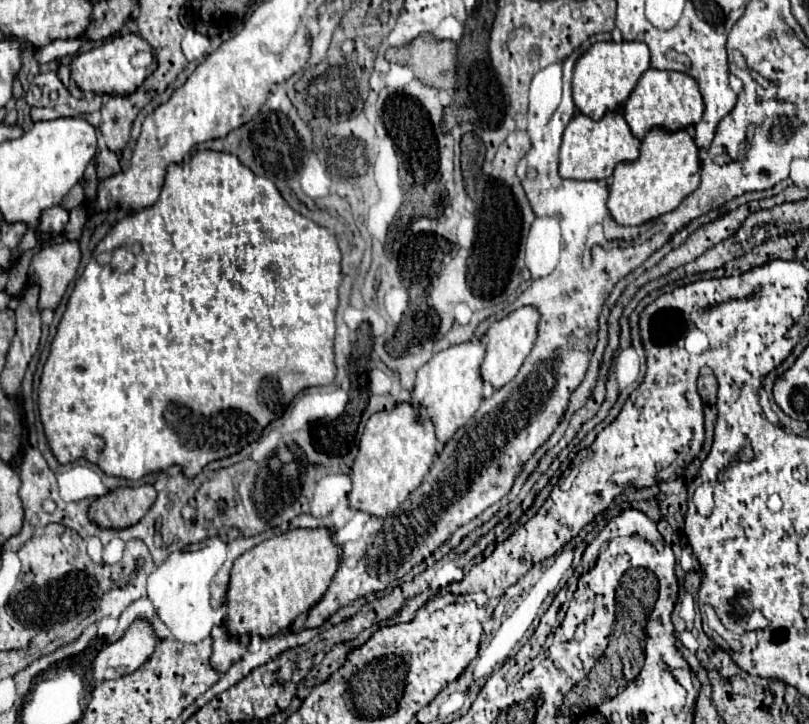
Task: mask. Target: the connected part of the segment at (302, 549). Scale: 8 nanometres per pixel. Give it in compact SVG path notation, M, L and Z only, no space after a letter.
M291 528L243 552L235 560L235 566L231 570L231 586L227 592L225 626L229 634L259 634L267 638L279 634L281 630L287 630L301 612L313 608L327 592L327 586L337 572L339 550L341 546L331 540L329 528Z

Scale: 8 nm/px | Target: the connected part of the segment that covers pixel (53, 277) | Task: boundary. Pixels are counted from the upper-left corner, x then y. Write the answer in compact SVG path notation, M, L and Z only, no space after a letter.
M61 242L39 250L31 262L31 274L39 282L41 308L55 308L63 298L69 282L73 280L79 266L81 250L79 242Z

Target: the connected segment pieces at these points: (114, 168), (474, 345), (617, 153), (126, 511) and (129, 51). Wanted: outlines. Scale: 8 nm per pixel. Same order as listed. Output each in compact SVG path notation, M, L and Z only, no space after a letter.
M107 146L99 148L99 154L95 158L95 166L97 166L97 178L99 180L105 180L105 178L121 172L121 166L119 166L115 152L111 152Z
M473 338L463 344L453 344L447 350L437 352L425 366L417 372L417 382L411 394L411 404L429 416L435 422L437 438L447 442L453 438L459 426L465 426L483 400L483 380L481 380L481 362L485 356L485 346L479 338Z
M607 112L601 120L591 120L585 114L571 118L563 132L559 150L559 174L573 180L605 180L613 174L619 162L633 162L639 158L641 142L633 136L621 112Z
M143 484L137 488L117 488L93 500L89 514L91 520L103 528L127 528L137 524L147 514L155 498L157 492L153 484Z
M123 34L105 40L99 48L93 48L85 54L79 54L71 62L71 78L83 92L107 92L107 94L127 94L141 86L145 78L155 70L155 54L151 54L151 46L143 42L137 34Z

